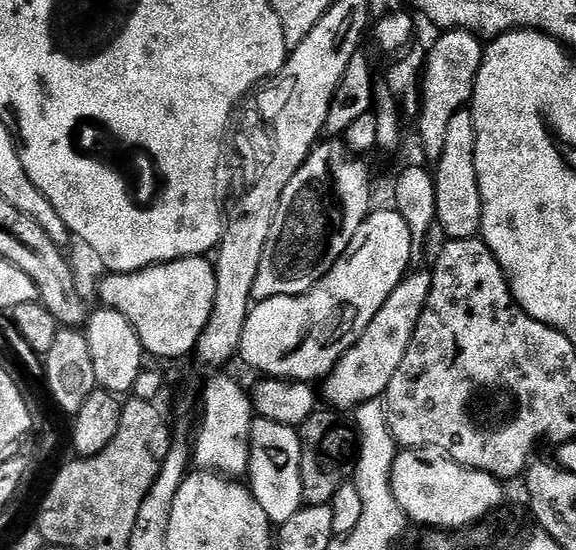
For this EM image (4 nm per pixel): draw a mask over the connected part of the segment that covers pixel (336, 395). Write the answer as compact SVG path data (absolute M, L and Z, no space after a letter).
M416 269L408 273L403 283L389 296L389 300L377 312L377 316L365 328L365 332L359 337L359 343L336 364L333 372L328 374L321 386L321 394L328 398L334 409L354 411L366 402L382 399L389 388L389 380L401 368L401 360L405 360L405 352L411 343L413 332L421 320L421 312L429 300L431 291L431 275L425 269Z

